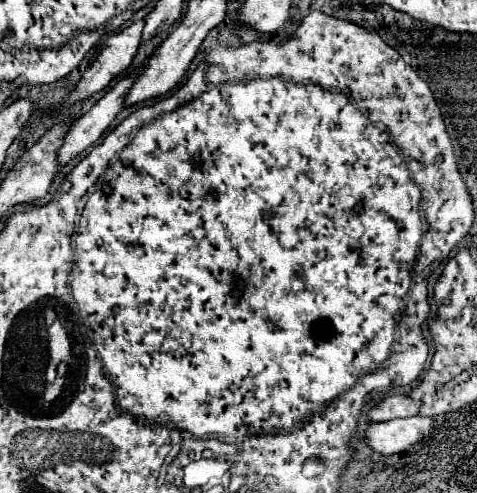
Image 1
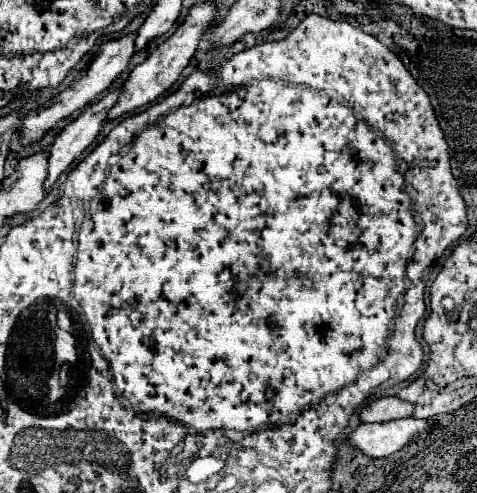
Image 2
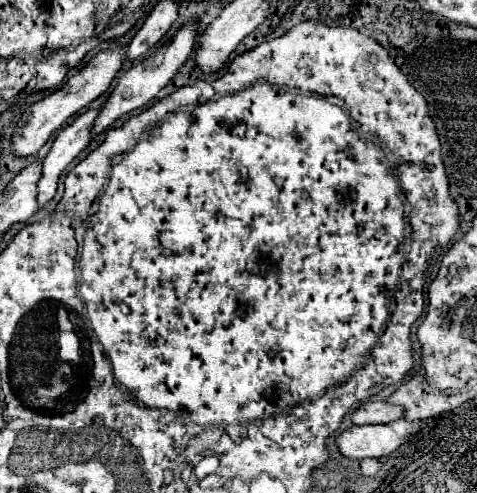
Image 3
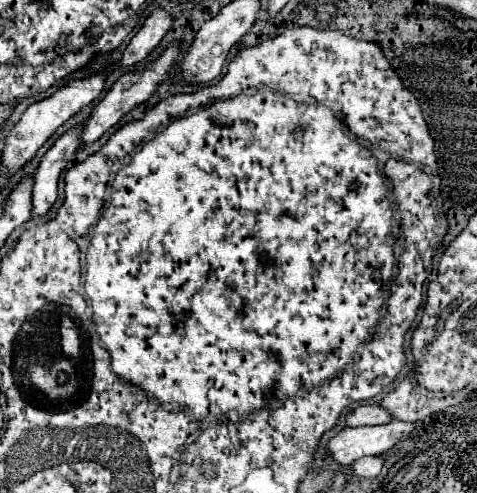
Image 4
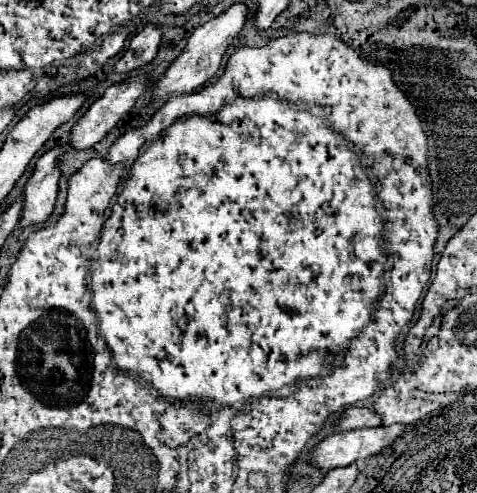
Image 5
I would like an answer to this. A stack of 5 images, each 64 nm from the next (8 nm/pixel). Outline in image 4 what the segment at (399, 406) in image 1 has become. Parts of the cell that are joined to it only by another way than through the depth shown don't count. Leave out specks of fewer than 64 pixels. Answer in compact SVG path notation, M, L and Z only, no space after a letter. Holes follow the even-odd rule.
M362 404L348 412L346 424L348 426L374 426L374 424L388 424L392 420L392 414L380 404Z

